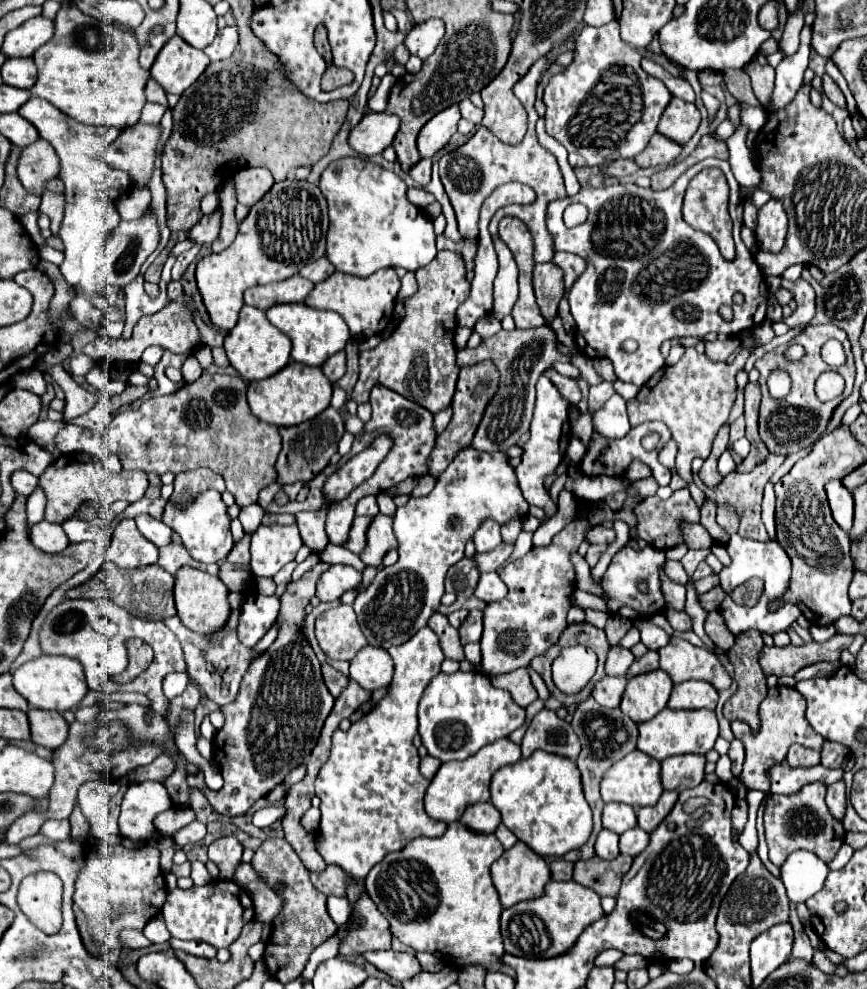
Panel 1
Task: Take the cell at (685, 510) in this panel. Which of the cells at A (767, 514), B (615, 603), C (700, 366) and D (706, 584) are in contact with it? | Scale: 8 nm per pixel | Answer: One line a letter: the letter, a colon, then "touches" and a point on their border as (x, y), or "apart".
A: apart
B: touches (655, 547)
C: touches (692, 498)
D: apart

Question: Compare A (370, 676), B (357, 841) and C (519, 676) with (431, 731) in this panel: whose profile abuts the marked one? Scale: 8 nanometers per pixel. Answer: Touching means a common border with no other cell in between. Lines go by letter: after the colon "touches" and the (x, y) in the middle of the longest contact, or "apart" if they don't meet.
A: apart
B: touches (420, 700)
C: touches (508, 691)

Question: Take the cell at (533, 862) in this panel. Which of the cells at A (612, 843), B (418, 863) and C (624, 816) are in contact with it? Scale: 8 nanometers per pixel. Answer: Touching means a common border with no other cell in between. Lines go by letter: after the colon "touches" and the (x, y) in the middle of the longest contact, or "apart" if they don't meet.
A: apart
B: touches (492, 880)
C: apart

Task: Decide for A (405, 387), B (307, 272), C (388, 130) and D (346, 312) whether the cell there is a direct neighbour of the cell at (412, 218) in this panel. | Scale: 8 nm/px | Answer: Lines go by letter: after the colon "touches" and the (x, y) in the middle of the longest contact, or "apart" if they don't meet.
A: touches (427, 263)
B: touches (330, 262)
C: touches (363, 157)
D: touches (367, 275)

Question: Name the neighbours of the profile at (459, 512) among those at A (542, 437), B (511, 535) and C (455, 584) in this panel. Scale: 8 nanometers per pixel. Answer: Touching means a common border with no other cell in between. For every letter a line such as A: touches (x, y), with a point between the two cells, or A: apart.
A: touches (520, 487)
B: touches (510, 520)
C: touches (446, 574)

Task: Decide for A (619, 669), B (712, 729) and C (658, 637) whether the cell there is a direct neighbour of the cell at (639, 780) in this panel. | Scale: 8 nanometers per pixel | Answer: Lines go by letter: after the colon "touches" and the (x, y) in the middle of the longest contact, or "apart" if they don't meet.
A: apart
B: touches (648, 755)
C: apart

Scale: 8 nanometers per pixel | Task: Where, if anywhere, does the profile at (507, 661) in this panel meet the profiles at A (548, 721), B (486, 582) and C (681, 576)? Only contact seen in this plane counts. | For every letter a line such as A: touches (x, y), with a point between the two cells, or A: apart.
A: apart
B: touches (505, 595)
C: apart

